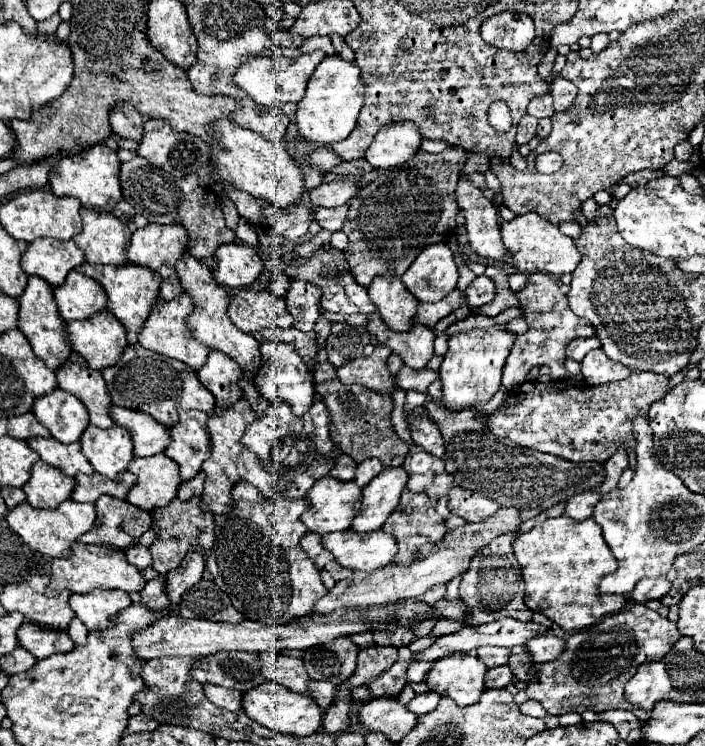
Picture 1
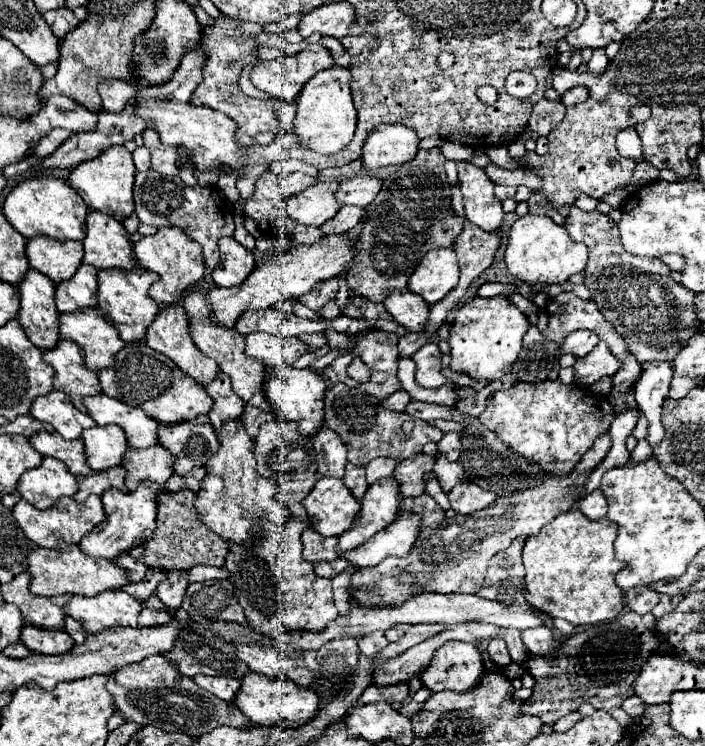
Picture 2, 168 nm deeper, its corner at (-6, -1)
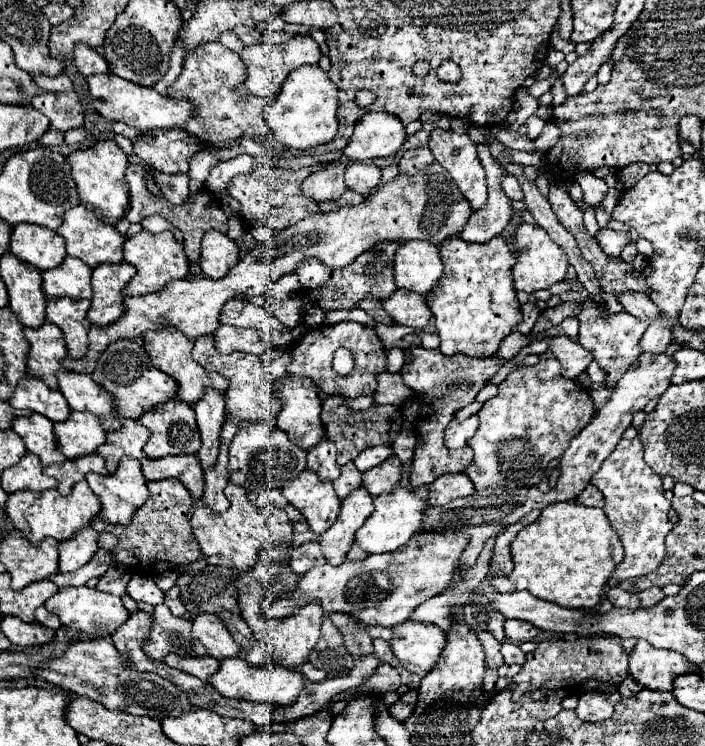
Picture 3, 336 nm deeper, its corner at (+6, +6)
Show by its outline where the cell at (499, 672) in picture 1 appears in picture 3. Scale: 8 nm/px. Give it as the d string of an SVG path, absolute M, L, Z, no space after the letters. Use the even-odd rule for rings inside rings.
M508 640L502 642L502 656L504 656L504 662L508 666L512 666L512 664L524 664L524 660L526 660L526 654L520 650L520 646L512 644Z

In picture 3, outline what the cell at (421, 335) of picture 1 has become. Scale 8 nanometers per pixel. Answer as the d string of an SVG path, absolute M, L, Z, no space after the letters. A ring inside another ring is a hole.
M410 346L408 354L414 358L402 368L404 384L421 396L421 410L416 424L417 438L414 450L414 464L410 472L410 484L414 488L428 486L446 472L464 472L464 468L472 462L472 448L464 446L458 450L450 450L444 444L444 428L450 424L454 414L476 400L476 394L482 386L486 386L496 372L502 368L502 360L498 356L476 360L470 356L444 356L440 350L426 350L420 346Z

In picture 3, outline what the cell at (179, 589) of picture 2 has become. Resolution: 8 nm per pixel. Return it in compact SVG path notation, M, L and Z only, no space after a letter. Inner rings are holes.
M134 574L126 590L128 590L128 596L136 602L146 602L150 606L158 606L164 602L164 592L156 586L156 582L150 576Z

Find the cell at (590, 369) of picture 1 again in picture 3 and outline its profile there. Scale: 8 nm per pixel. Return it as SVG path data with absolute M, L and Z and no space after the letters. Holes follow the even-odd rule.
M554 336L548 344L548 350L554 354L554 358L558 358L562 366L562 376L568 380L580 376L592 362L592 354L566 336Z

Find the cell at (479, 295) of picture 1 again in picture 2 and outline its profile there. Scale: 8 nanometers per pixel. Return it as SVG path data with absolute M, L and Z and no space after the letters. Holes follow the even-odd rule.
M508 293L506 297L510 299L510 303L514 303L514 305L528 317L528 321L530 321L532 325L536 325L536 313L538 313L538 309L536 309L526 297L522 297L520 293Z

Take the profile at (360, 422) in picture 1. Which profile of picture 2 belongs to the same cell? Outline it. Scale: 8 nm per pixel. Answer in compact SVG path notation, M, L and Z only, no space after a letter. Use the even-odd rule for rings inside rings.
M338 383L326 391L324 397L324 425L338 433L338 437L348 447L348 461L354 465L368 465L376 457L390 457L398 463L422 453L428 441L440 441L442 431L426 421L416 421L406 413L388 411L372 395L362 395L360 391L350 391L348 385Z

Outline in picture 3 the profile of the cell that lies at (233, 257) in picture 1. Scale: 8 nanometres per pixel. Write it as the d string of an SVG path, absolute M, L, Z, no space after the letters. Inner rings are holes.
M216 230L204 234L198 264L208 278L226 276L236 262L238 262L238 246L226 234Z

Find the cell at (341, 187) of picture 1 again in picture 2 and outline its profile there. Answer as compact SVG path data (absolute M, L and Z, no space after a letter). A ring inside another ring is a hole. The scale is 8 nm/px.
M352 177L344 179L336 191L336 201L342 205L366 207L380 191L382 181L378 177Z

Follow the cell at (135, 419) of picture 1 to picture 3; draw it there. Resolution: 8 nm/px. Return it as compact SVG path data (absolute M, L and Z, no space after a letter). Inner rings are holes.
M62 372L58 376L58 388L72 410L82 410L98 416L104 430L120 428L120 420L116 416L116 410L112 408L112 396L104 392L104 388L100 388L88 374Z

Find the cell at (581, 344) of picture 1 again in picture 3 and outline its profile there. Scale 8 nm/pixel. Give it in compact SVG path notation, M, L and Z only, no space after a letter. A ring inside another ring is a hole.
M566 318L566 320L562 320L562 324L554 326L554 332L560 336L568 336L568 338L576 340L579 332L579 321L576 318Z

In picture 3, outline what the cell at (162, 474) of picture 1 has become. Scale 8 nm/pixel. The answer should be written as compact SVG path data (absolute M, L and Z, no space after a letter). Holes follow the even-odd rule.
M120 420L122 426L116 432L106 432L106 442L98 450L98 454L106 460L106 468L112 474L118 468L122 456L130 456L136 460L146 458L142 446L150 438L148 428L144 428L138 420Z

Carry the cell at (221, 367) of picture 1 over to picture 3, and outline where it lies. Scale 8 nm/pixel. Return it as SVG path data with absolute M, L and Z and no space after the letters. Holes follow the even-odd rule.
M216 390L206 392L200 404L194 406L194 412L196 412L196 422L198 422L198 432L202 436L202 446L196 452L196 456L200 458L202 470L206 472L208 468L212 468L212 464L216 464L216 458L218 458L220 432L226 420L224 394Z

